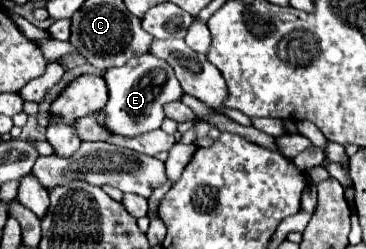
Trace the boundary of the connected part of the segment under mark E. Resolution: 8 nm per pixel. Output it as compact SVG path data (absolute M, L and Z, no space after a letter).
M151 52L139 58L131 58L121 68L109 68L105 80L109 86L109 102L105 104L105 124L113 134L121 136L137 136L159 128L165 118L163 104L179 100L183 94L183 90L177 90L177 78L171 72L171 66L165 60L151 56Z

